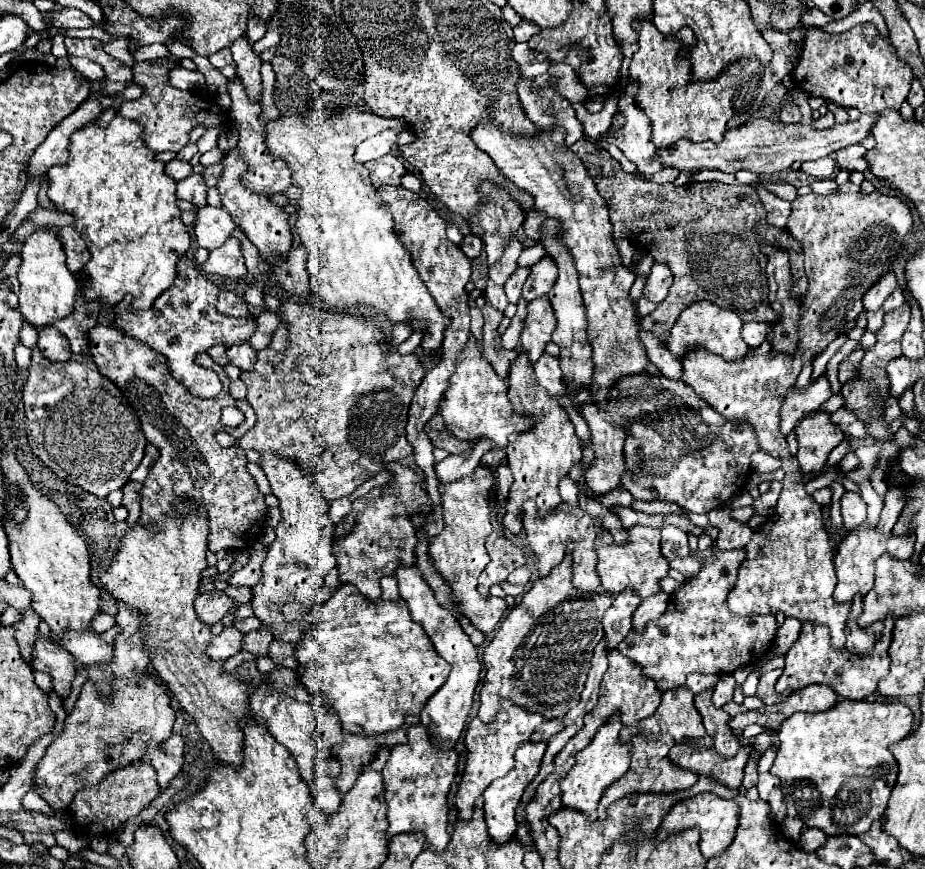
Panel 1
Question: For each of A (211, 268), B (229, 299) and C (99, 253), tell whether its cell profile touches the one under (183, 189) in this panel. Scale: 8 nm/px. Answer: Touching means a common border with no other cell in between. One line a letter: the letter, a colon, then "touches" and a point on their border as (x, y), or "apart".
A: apart
B: apart
C: touches (175, 191)

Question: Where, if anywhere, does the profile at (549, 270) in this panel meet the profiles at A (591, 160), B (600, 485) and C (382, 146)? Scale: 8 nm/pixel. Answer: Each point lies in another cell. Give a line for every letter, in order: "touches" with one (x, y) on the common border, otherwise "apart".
A: apart
B: apart
C: apart

